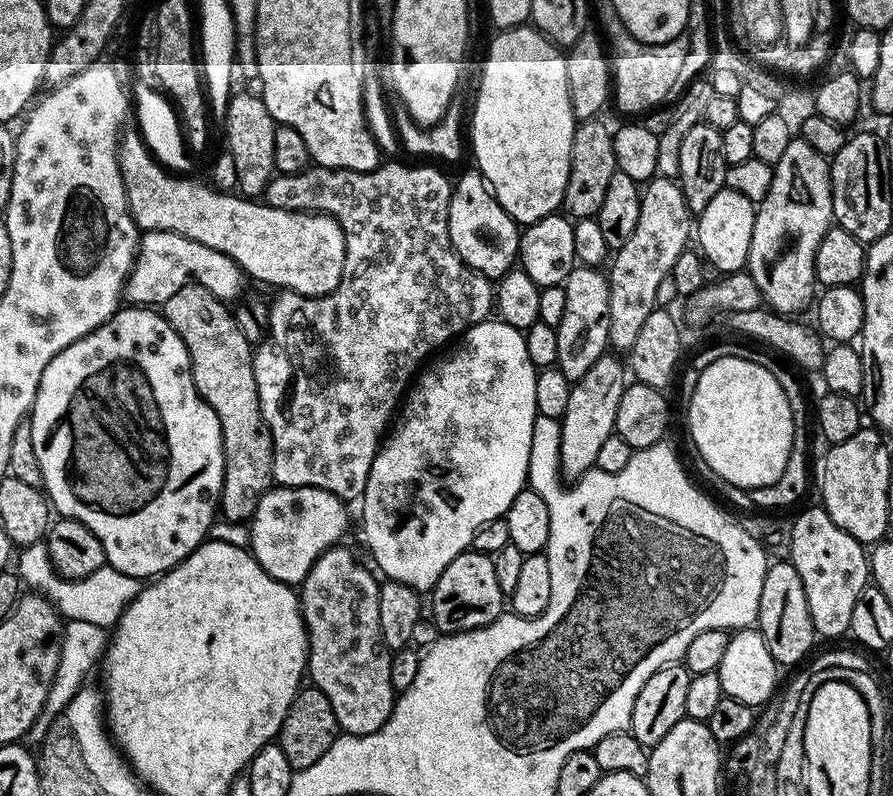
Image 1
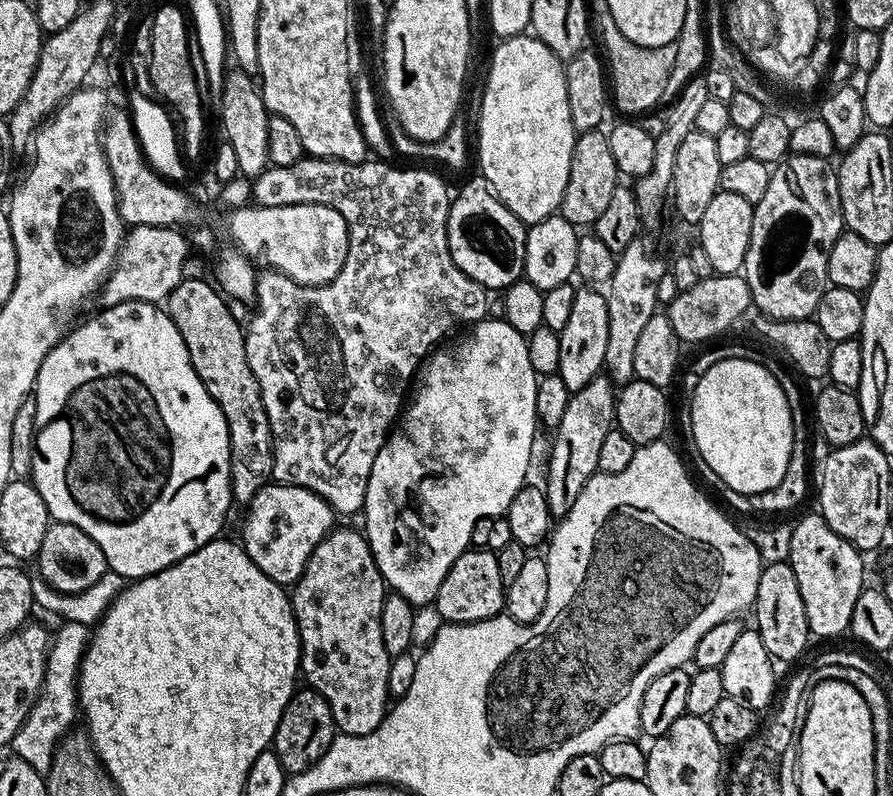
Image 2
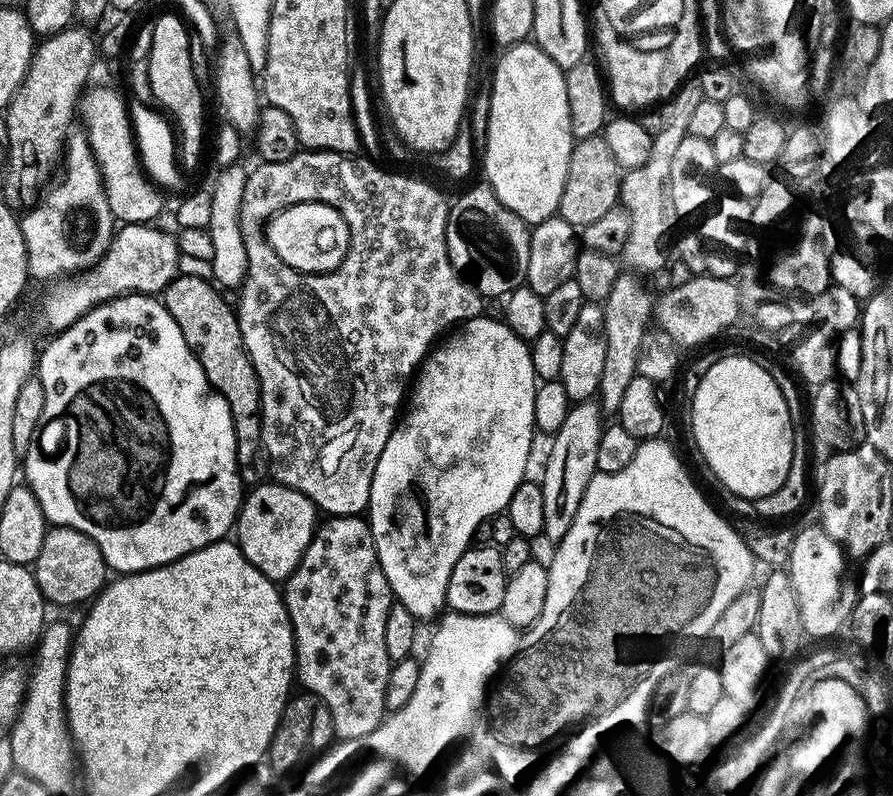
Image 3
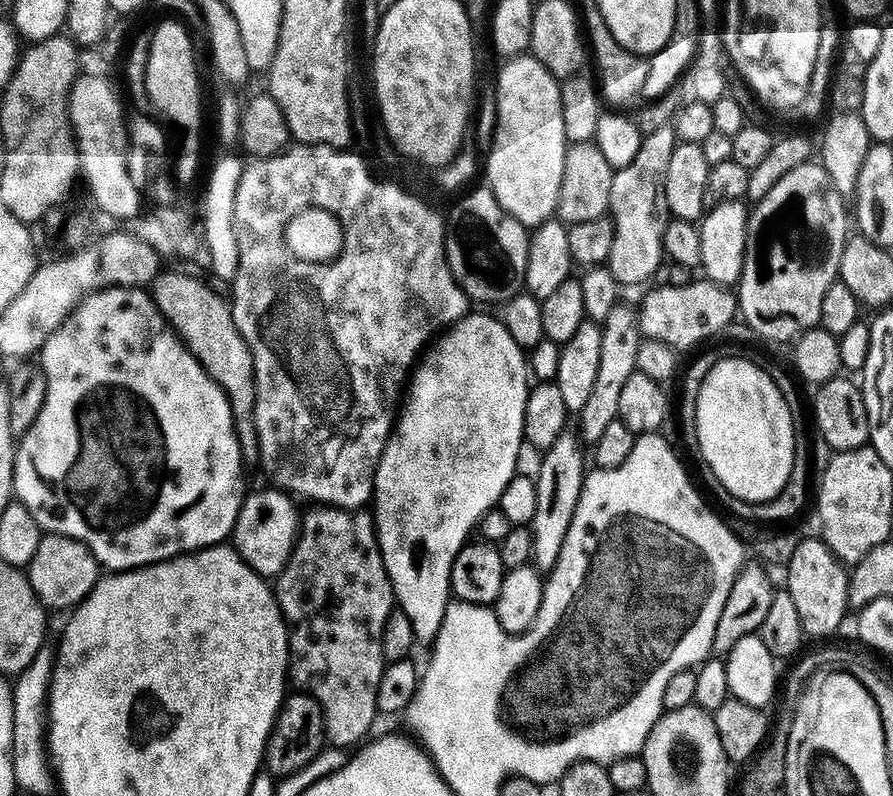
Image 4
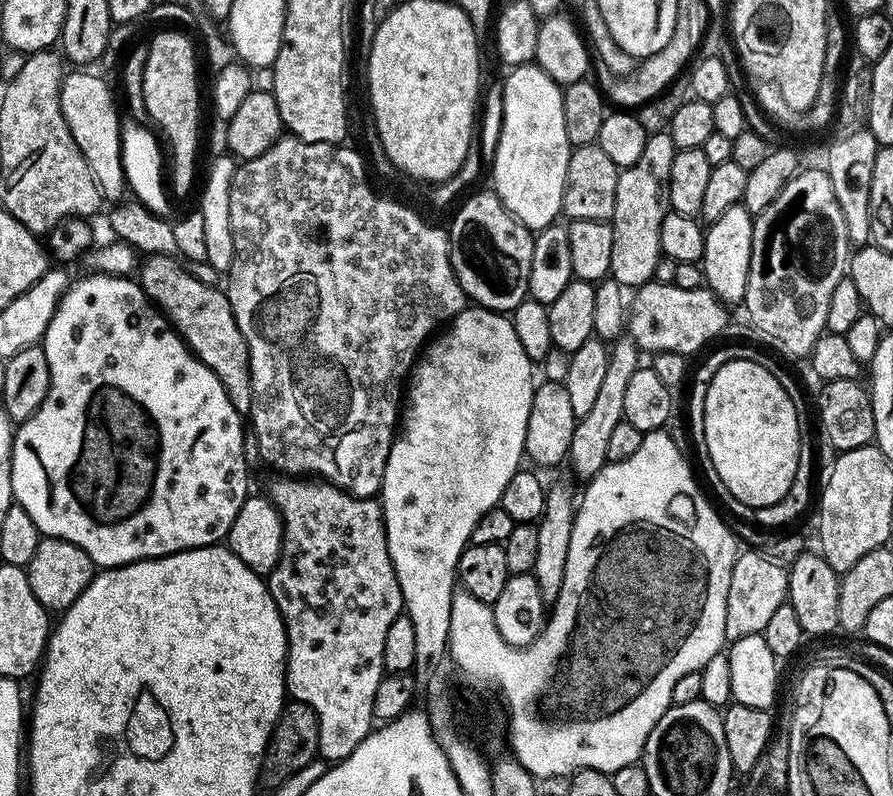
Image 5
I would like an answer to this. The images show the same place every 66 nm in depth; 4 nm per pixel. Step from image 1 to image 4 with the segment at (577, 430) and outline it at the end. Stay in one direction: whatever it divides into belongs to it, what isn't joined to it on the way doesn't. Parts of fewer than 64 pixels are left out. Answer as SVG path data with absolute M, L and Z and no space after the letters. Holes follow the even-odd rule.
M571 431L565 432L556 439L554 446L544 453L544 461L540 464L540 473L535 473L538 490L538 510L534 512L532 529L532 560L541 573L551 573L552 567L562 554L562 544L566 542L566 530L570 530L570 522L576 513L580 491L584 485L586 467L584 468L584 452L581 441Z

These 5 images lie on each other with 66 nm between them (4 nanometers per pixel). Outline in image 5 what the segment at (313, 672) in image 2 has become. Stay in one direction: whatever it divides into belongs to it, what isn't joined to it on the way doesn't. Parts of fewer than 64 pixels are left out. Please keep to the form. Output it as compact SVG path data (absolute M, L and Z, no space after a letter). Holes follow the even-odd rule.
M276 474L273 477L266 489L266 495L280 512L280 521L284 524L284 537L280 547L280 557L274 570L268 573L266 583L278 606L284 629L288 635L286 692L291 699L300 700L306 706L310 706L310 710L314 710L318 718L319 755L325 761L339 762L346 759L368 737L368 733L373 731L374 694L378 691L378 682L386 674L382 662L382 646L386 643L386 630L390 630L394 618L398 618L404 612L402 590L398 586L398 578L394 574L394 562L390 562L390 550L386 542L384 509L379 499L353 496L351 492L345 492L343 488L337 488L336 485L319 478L293 478L288 474Z

